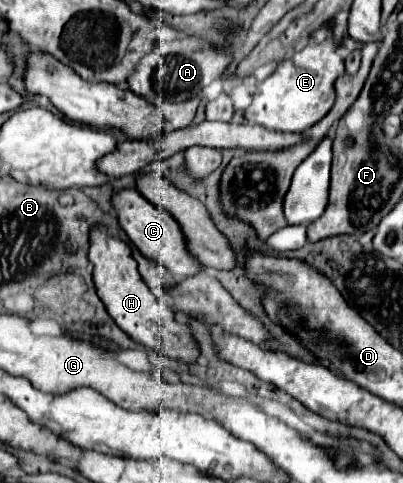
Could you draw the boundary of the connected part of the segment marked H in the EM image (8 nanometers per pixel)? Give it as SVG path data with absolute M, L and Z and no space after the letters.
M96 224L90 230L90 252L88 260L94 264L94 284L98 290L100 300L104 302L108 314L114 322L138 344L160 352L166 358L174 358L186 364L196 362L200 356L198 344L192 338L190 326L176 322L174 312L158 302L146 282L140 278L136 268L136 260L132 258L130 246L122 242L118 236L112 236L106 224Z

